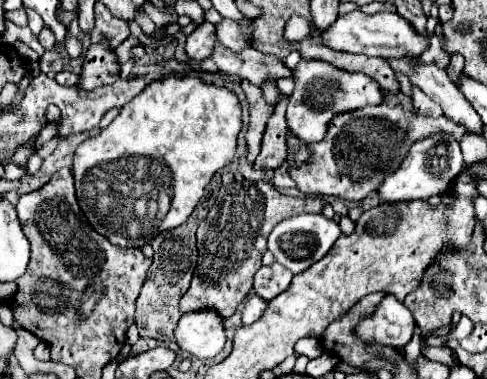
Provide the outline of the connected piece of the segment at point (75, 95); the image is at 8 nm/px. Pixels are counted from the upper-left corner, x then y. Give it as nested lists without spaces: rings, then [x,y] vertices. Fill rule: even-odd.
[[[150,73],[150,75],[144,75],[144,77],[138,77],[138,79],[126,79],[126,81],[116,81],[114,85],[108,85],[108,87],[102,87],[102,89],[94,89],[94,91],[80,91],[76,87],[62,87],[56,83],[56,89],[52,89],[52,101],[56,101],[56,105],[60,107],[62,111],[62,121],[58,125],[58,133],[56,137],[62,137],[62,135],[74,135],[74,133],[82,133],[82,131],[90,131],[94,129],[102,115],[112,109],[112,107],[124,107],[130,99],[134,99],[152,79],[160,79],[164,75],[156,75],[156,73]]]

